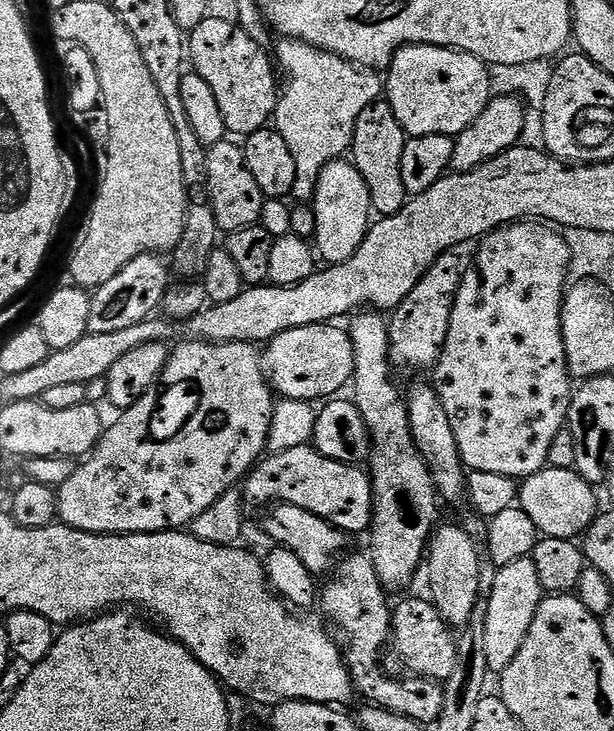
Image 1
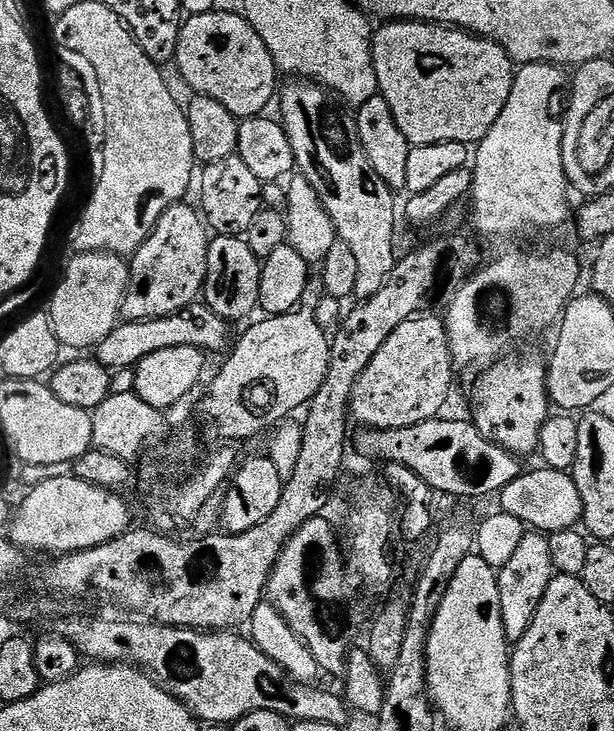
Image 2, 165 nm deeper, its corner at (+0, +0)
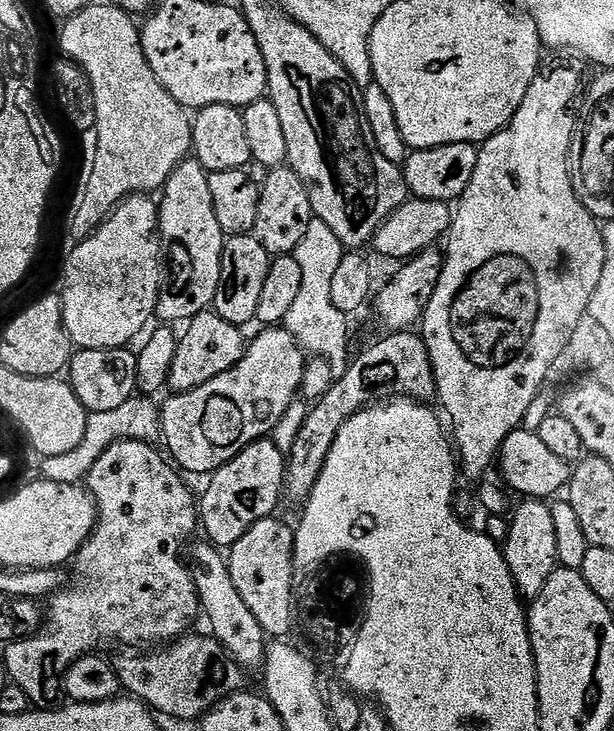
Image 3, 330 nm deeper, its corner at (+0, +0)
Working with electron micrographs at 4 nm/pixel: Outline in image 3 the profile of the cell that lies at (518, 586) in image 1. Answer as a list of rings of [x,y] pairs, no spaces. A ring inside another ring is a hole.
[[[528,498],[520,503],[524,504],[518,505],[516,513],[510,516],[508,539],[503,541],[502,547],[506,562],[510,566],[510,574],[521,597],[535,598],[542,594],[542,586],[550,582],[550,574],[554,574],[558,567],[554,518],[551,507],[545,501]]]

